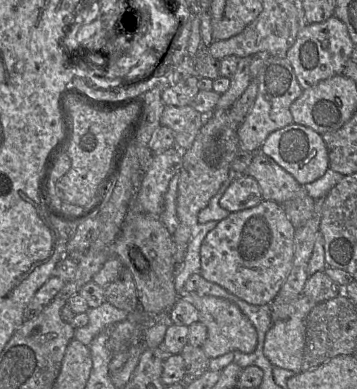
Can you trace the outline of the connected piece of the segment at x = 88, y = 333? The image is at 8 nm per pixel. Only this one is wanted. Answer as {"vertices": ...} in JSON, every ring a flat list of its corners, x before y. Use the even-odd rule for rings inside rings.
{"vertices":[[105,301,99,307,87,311,89,322,86,326,75,329,74,338,89,346,93,338,102,330,109,330,113,325,125,320,129,313,116,308]]}

